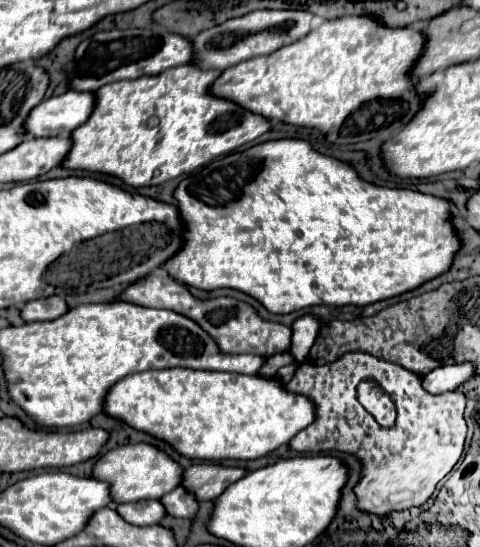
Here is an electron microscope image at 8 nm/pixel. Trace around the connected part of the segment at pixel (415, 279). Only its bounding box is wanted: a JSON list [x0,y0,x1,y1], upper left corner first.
[163,139,463,313]

